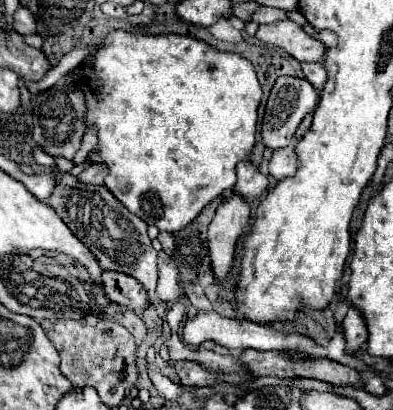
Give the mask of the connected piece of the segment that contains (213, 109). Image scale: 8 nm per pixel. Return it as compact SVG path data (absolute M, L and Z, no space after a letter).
M113 30L109 32L101 44L97 44L91 52L89 64L83 68L83 82L79 86L85 94L87 102L87 130L97 128L97 148L91 156L93 164L107 164L109 174L105 178L107 190L125 204L129 212L139 216L145 224L157 226L161 232L179 232L183 230L201 210L207 206L213 198L221 196L225 190L231 190L235 186L235 166L237 162L245 160L249 156L251 146L255 144L255 128L257 128L257 108L261 102L261 86L257 80L257 74L253 70L253 64L245 60L239 54L229 52L217 52L215 48L207 46L201 40L195 40L191 36L179 36L179 34L163 34L163 36L151 36L151 34L131 34L125 30Z

